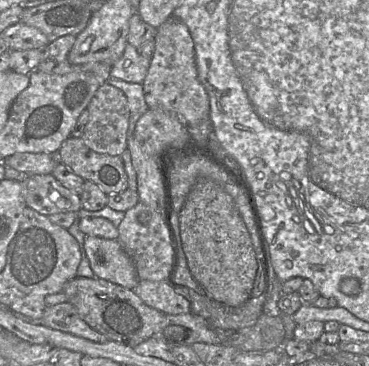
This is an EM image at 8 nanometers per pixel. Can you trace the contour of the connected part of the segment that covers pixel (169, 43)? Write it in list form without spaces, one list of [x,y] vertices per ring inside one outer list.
[[[171,17],[157,28],[154,45],[150,66],[142,83],[148,107],[173,112],[184,125],[197,125],[210,118],[209,98],[198,79],[194,42],[187,26]]]

